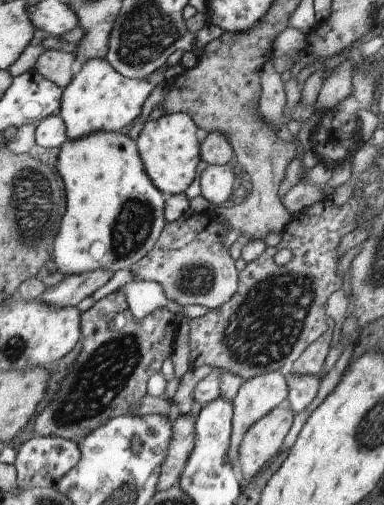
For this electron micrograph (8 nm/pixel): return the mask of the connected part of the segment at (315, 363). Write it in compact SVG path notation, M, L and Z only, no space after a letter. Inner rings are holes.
M328 326L326 331L312 343L309 343L306 349L295 359L291 366L294 372L316 376L321 371L327 349L331 347L330 337L332 337L332 327Z

